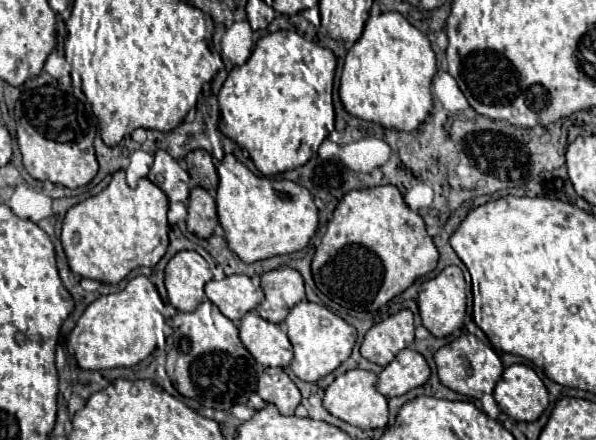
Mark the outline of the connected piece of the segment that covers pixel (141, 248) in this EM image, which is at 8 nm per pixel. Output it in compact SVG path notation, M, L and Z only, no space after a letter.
M123 171L113 173L113 179L107 189L103 189L99 195L89 197L89 199L77 203L75 207L71 207L63 219L61 243L63 243L71 271L79 277L117 285L135 267L153 267L165 255L167 245L169 245L167 209L169 209L167 195L149 179L141 179L139 185L135 189L131 189L131 187L127 187L127 183L123 179Z

